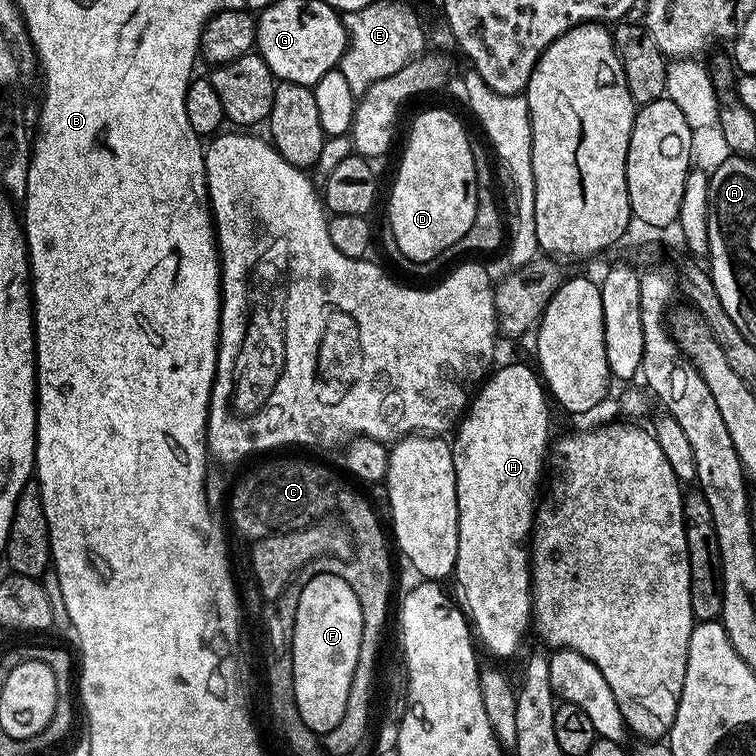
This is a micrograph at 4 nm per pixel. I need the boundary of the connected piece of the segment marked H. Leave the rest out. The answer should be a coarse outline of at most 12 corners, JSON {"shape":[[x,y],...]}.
{"shape":[[520,362],[451,439],[453,568],[496,656],[532,624],[550,405]]}

